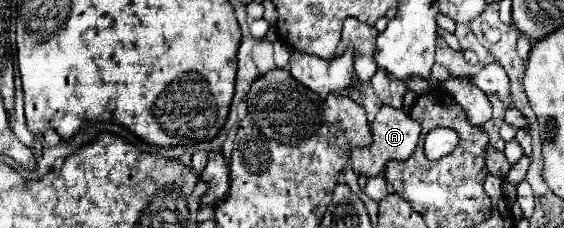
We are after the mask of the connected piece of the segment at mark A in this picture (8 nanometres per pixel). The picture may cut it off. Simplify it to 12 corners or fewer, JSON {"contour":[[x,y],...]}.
{"contour":[[384,105],[370,149],[354,149],[354,173],[380,175],[406,161],[420,139],[408,111]]}

